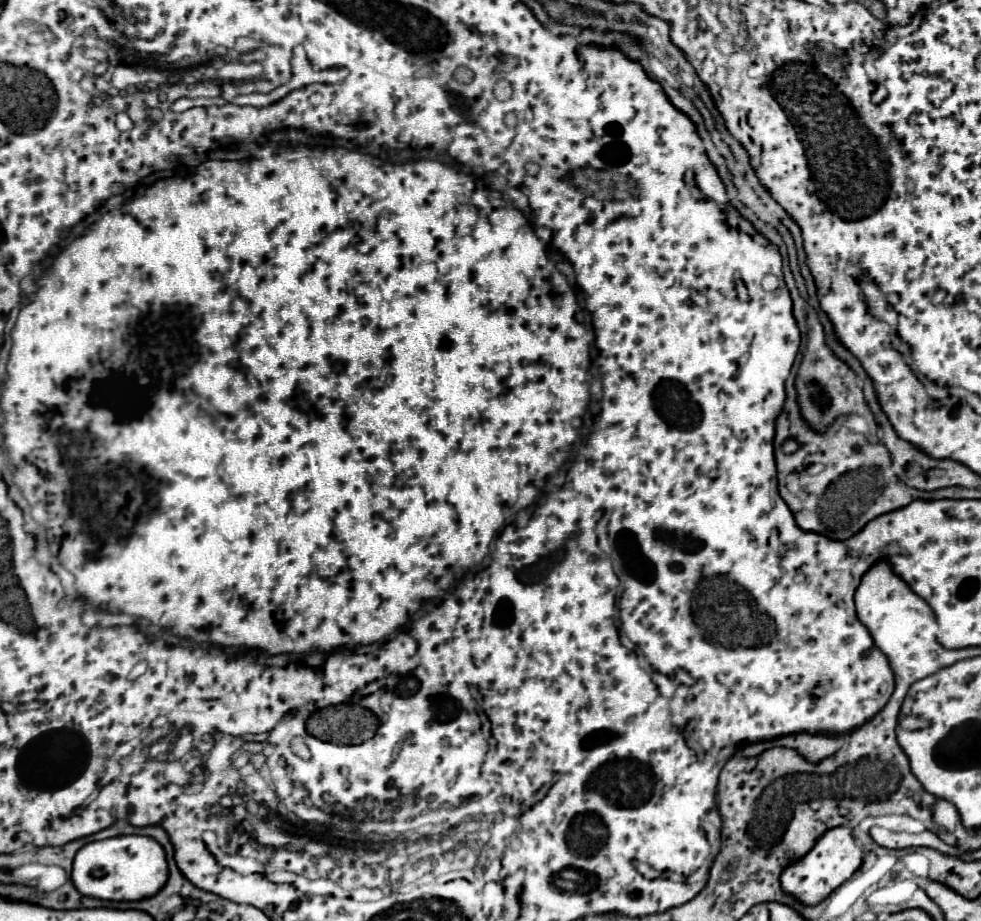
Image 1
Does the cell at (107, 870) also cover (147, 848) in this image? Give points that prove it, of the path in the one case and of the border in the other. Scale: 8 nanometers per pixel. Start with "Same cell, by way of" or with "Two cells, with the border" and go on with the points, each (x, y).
Same cell, by way of (111, 861), (132, 864)

